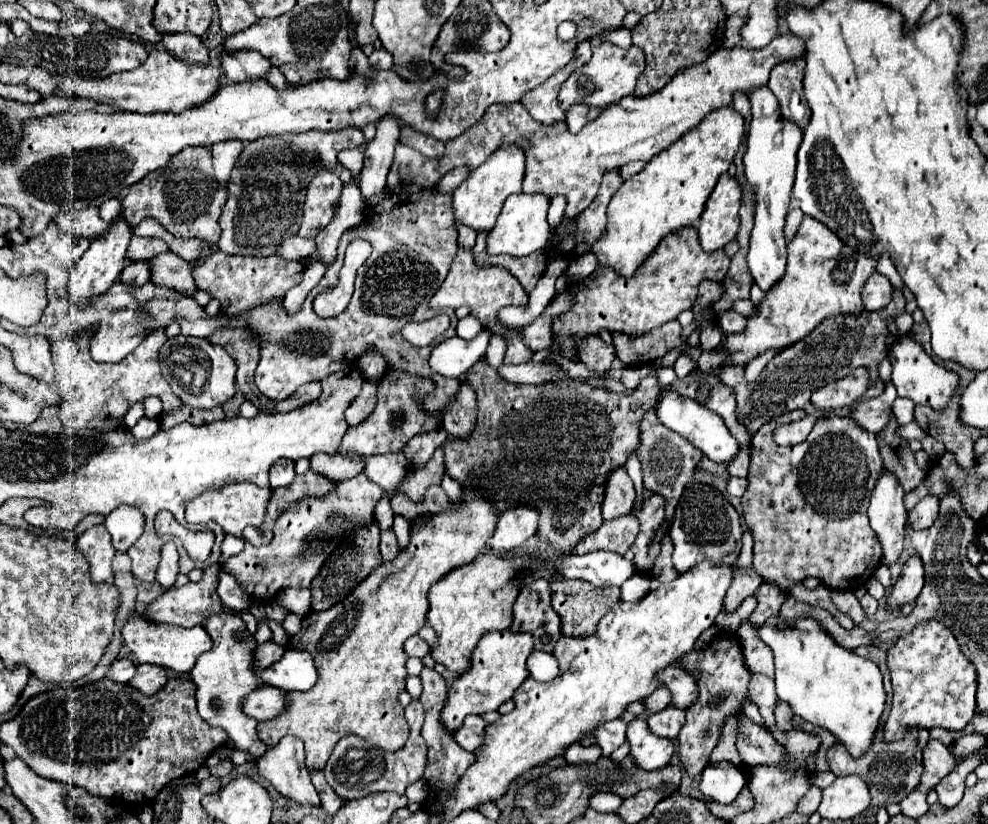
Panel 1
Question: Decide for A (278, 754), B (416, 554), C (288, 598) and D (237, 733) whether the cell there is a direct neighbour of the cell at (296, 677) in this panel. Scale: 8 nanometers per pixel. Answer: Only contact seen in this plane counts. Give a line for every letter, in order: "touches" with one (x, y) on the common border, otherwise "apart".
A: apart
B: touches (315, 666)
C: apart
D: touches (260, 678)

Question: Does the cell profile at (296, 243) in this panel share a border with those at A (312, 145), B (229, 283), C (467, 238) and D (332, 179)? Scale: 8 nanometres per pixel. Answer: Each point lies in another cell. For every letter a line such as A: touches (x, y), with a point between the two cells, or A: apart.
A: touches (283, 241)
B: touches (286, 258)
C: apart
D: touches (305, 237)

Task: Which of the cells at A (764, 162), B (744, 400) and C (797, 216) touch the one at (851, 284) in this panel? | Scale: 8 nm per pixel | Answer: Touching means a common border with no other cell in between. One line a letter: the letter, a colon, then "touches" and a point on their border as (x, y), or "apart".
A: touches (784, 270)
B: touches (819, 323)
C: touches (796, 230)

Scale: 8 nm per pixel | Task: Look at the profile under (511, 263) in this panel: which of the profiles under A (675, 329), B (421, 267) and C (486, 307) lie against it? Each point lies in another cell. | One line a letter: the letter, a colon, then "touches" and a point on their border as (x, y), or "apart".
A: apart
B: apart
C: touches (503, 268)

